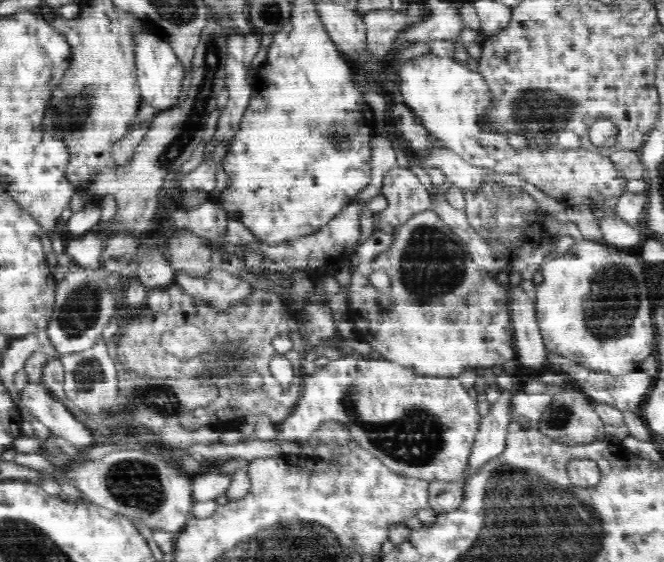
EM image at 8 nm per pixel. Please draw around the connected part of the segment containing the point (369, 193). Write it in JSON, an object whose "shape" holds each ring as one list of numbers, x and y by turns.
{"shape":[[374,136,370,140,372,158,370,158,370,176,371,182,366,189,359,193,359,196,353,202,364,203,372,198,383,195,386,174,391,167,397,166,396,152,393,149,392,142,382,136]]}

